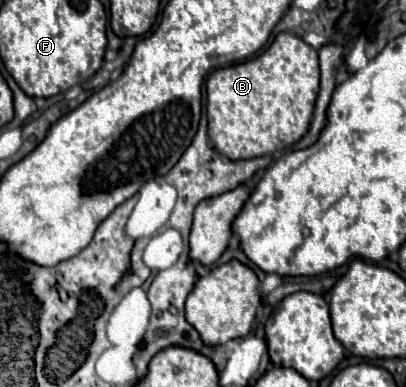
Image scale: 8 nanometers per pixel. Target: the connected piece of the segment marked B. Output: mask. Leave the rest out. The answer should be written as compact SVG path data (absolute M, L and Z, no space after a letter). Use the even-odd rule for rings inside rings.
M278 33L274 43L258 57L220 67L208 77L208 137L232 161L284 151L306 135L318 89L318 51L294 33Z

